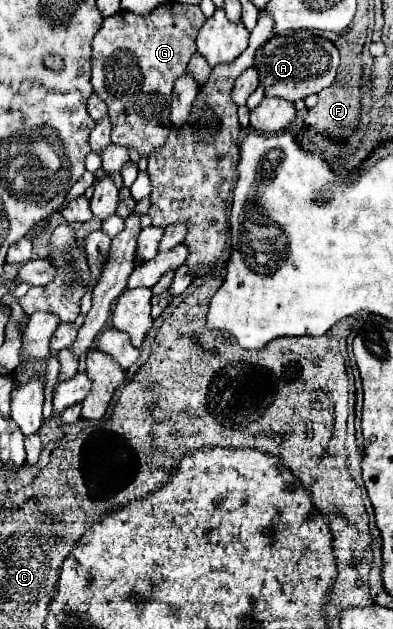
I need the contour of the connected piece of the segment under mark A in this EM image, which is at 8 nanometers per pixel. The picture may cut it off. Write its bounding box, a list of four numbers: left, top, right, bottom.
[260,30,338,102]

